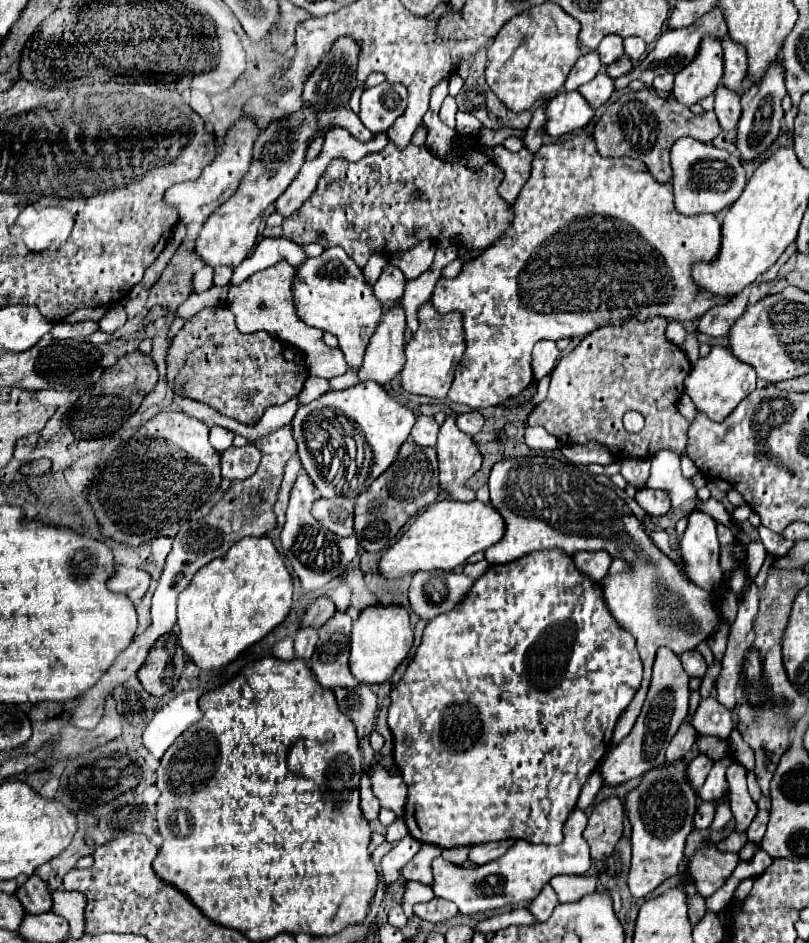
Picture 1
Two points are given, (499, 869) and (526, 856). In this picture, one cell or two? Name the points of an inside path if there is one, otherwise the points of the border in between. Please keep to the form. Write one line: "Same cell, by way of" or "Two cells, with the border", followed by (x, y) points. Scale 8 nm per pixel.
Same cell, by way of (511, 859)

